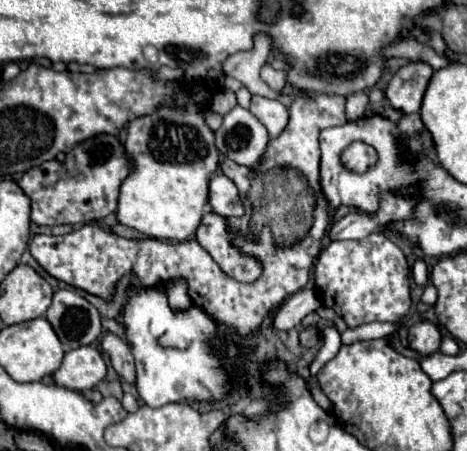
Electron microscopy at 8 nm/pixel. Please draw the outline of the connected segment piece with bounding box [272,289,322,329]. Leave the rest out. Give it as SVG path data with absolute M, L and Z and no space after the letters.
M304 289L304 291L298 291L294 295L290 295L282 305L280 309L274 313L274 327L276 329L292 329L296 327L308 313L316 311L320 307L320 299L316 295L316 291L312 289Z

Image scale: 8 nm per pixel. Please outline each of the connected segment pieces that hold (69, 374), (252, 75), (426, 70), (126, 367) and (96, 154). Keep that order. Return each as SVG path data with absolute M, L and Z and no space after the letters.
M78 347L76 351L68 351L60 369L52 375L56 385L88 391L94 389L102 379L106 379L106 363L98 349L94 347Z
M256 35L254 37L254 49L250 51L240 51L230 55L222 63L222 73L228 77L238 79L252 95L276 99L278 93L272 91L262 79L260 79L260 69L270 57L270 39L266 35Z
M408 63L402 67L386 89L390 107L404 115L418 113L432 75L434 69L428 63Z
M106 333L104 339L100 341L100 347L110 357L114 371L122 379L126 379L128 383L134 383L134 357L132 357L130 347L126 345L126 341L122 341L114 333Z
M116 135L90 137L66 153L64 163L52 159L28 169L18 181L32 199L32 221L38 225L76 225L98 221L118 207L122 181L134 171L134 163Z

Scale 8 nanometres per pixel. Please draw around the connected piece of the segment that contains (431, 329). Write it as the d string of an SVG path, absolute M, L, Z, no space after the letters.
M420 321L408 329L408 341L410 347L416 349L420 355L430 355L440 349L442 333L434 323Z

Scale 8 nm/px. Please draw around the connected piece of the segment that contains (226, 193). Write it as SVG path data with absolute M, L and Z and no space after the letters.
M222 173L210 179L210 207L224 217L242 217L244 205L240 201L238 187Z

